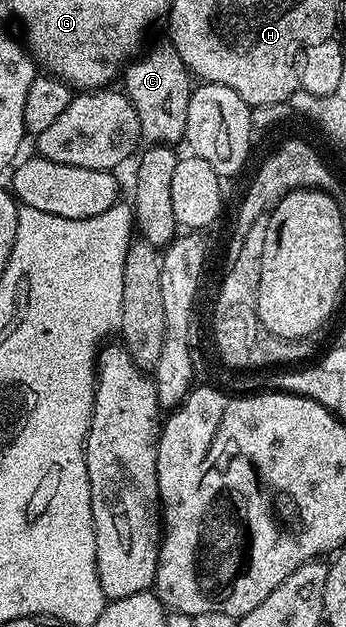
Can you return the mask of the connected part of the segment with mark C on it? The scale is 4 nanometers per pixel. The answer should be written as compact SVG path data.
M164 43L145 53L136 56L122 70L122 88L137 111L142 140L151 145L178 146L178 141L180 144L185 138L185 119L191 117L189 99L193 88L192 74L181 55L177 55L175 46L170 43Z

